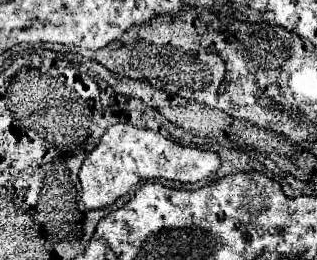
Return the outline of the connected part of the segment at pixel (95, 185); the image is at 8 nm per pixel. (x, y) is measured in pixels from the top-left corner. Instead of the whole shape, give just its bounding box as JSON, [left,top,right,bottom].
[79,123,219,209]

